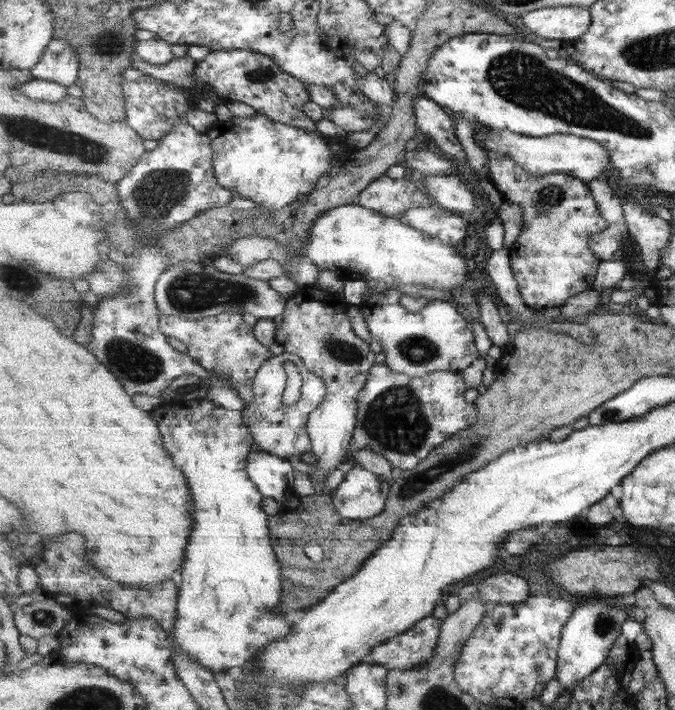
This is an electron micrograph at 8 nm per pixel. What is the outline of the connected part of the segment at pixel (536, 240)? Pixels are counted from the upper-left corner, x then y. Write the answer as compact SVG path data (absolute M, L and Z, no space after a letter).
M487 150L489 179L503 193L504 200L518 204L523 211L523 230L511 247L511 264L520 286L520 292L527 306L537 309L563 307L569 298L593 288L601 264L590 249L588 240L602 233L609 221L603 216L592 189L583 180L565 173L533 176L505 153Z

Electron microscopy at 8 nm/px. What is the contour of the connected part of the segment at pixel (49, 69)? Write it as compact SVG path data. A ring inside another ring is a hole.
M54 38L31 74L35 79L52 80L67 87L79 81L80 71L81 60L76 50L67 39Z

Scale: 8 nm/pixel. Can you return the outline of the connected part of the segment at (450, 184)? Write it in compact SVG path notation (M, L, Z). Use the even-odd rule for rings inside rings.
M437 175L418 177L422 187L437 204L452 212L469 214L475 210L475 198L465 186L460 175Z

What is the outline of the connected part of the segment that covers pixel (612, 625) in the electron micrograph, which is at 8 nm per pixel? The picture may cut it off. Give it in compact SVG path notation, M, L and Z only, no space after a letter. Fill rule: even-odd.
M612 598L581 599L576 611L562 632L557 659L556 679L572 693L583 679L591 676L607 659L609 651L621 634L621 626L628 618L626 607L613 604Z

